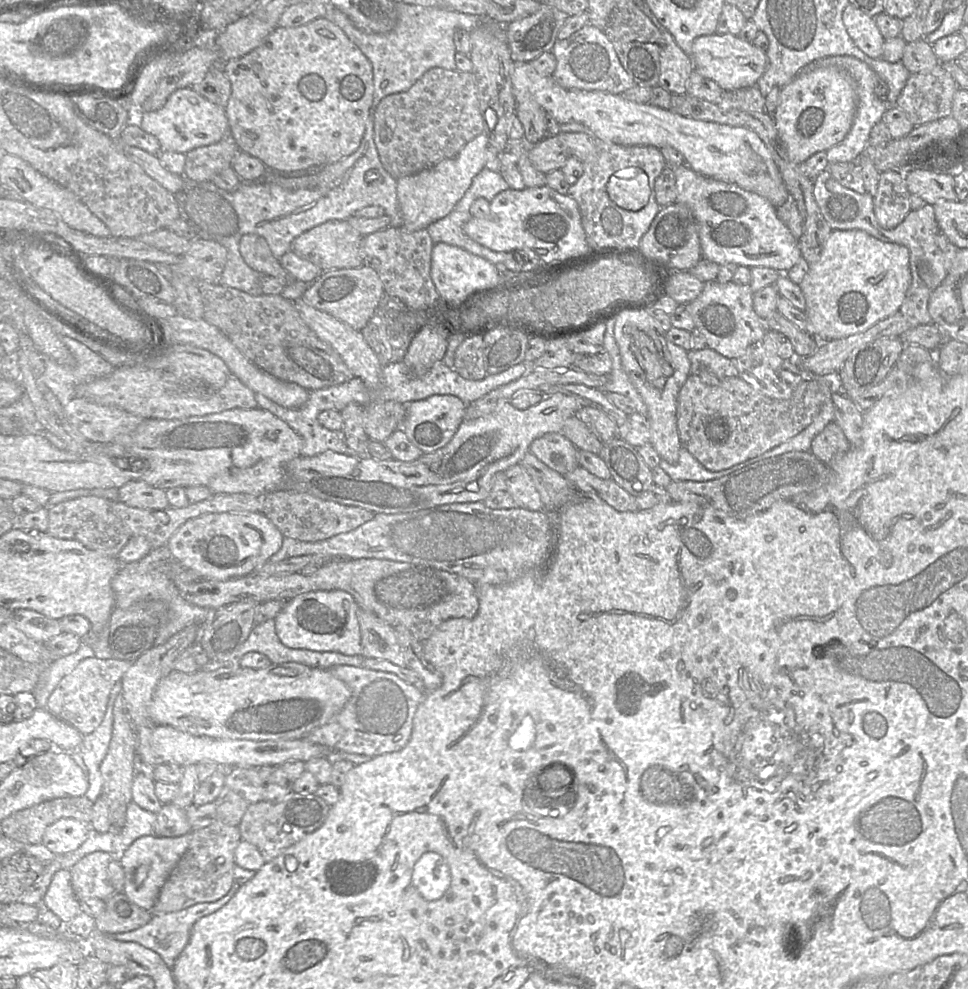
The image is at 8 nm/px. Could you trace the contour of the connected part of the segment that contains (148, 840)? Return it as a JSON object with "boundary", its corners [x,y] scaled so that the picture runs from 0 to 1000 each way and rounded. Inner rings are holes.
{"boundary":[[[193,842],[184,846],[147,845],[140,848],[123,869],[128,881],[127,903],[144,917],[155,921],[162,912],[165,900],[197,849]]]}

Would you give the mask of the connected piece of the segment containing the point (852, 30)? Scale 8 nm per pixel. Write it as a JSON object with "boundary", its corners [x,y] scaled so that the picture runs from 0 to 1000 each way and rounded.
{"boundary":[[[877,3],[870,18],[882,44],[899,59],[911,59],[914,39],[905,25],[904,17],[894,14]]]}

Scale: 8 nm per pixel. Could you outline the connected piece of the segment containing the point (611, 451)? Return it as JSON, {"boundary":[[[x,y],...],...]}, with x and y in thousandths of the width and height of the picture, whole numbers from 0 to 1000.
{"boundary":[[[642,442],[623,448],[618,461],[629,474],[631,483],[652,501],[658,502],[676,489],[674,474],[665,467],[659,453]]]}

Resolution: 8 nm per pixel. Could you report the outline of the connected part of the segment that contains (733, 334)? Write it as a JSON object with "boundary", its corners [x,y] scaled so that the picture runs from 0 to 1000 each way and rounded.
{"boundary":[[[757,285],[728,286],[724,297],[715,305],[708,308],[714,319],[718,331],[728,340],[730,351],[743,358],[759,363],[781,346],[786,346],[794,333],[778,311],[778,294],[775,288],[762,288]]]}

